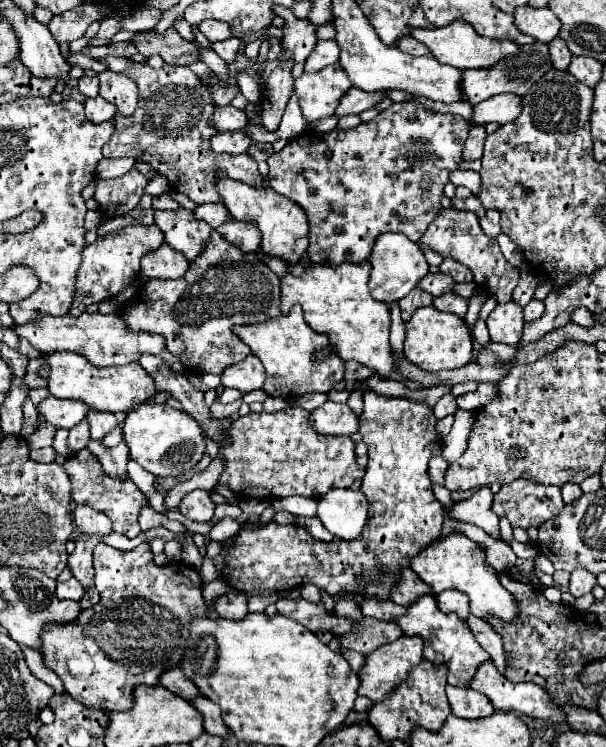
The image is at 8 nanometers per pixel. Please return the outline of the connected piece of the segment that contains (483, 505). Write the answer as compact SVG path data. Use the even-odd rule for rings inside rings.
M483 486L471 498L457 502L451 508L451 512L447 512L447 516L475 524L481 530L485 530L491 538L499 538L499 526L495 526L497 516L491 510L491 502L493 502L493 492L489 486Z

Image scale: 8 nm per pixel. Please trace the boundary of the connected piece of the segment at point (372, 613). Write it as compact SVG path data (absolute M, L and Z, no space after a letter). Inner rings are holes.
M365 600L365 602L361 602L361 612L363 612L363 616L369 616L369 618L377 618L383 622L387 622L387 620L395 622L399 616L403 616L407 612L407 608L401 608L395 602Z

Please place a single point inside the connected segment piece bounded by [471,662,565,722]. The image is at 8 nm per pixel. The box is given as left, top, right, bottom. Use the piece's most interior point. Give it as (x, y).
(527, 698)

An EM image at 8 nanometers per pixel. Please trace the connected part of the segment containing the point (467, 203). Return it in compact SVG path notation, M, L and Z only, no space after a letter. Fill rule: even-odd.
M469 196L467 200L455 200L453 198L453 204L457 204L457 206L461 206L461 208L465 208L465 210L471 210L471 212L475 212L479 218L483 218L483 214L485 214L485 208L483 208L483 204L475 198L475 196ZM459 202L459 204L457 204Z

